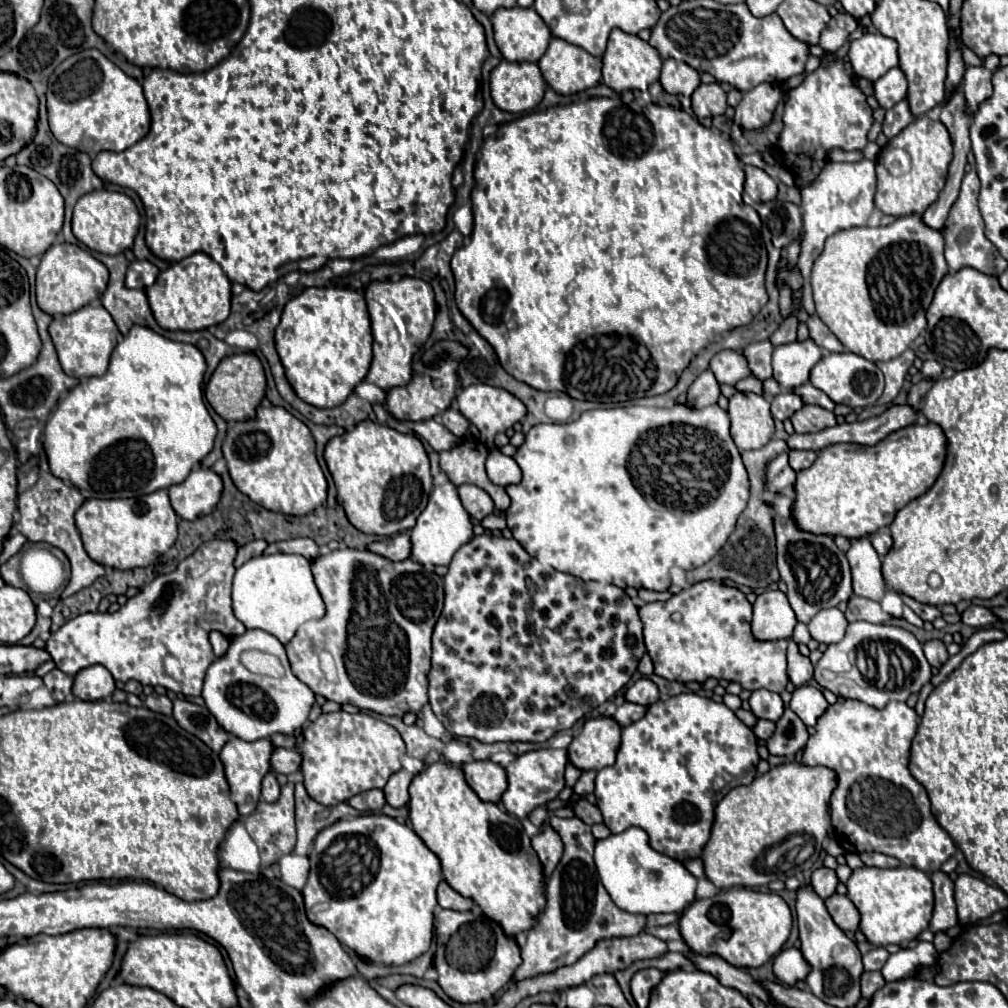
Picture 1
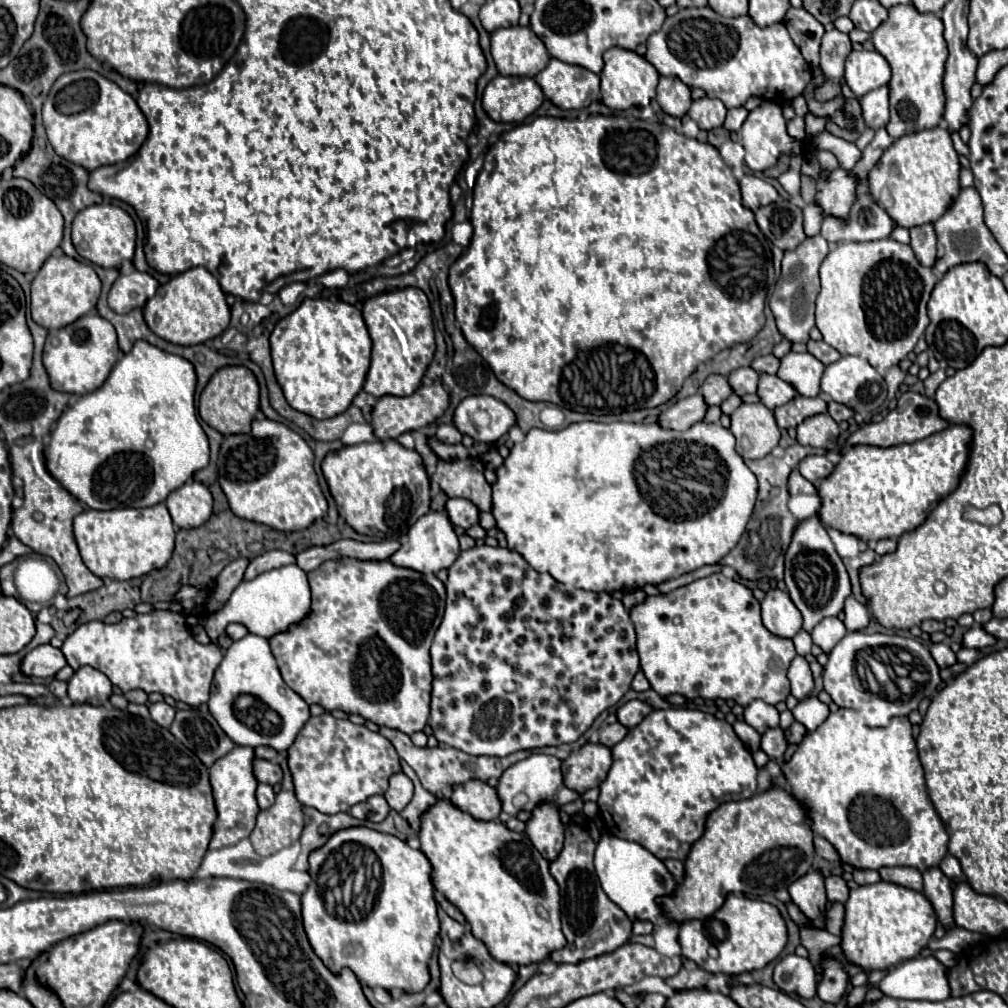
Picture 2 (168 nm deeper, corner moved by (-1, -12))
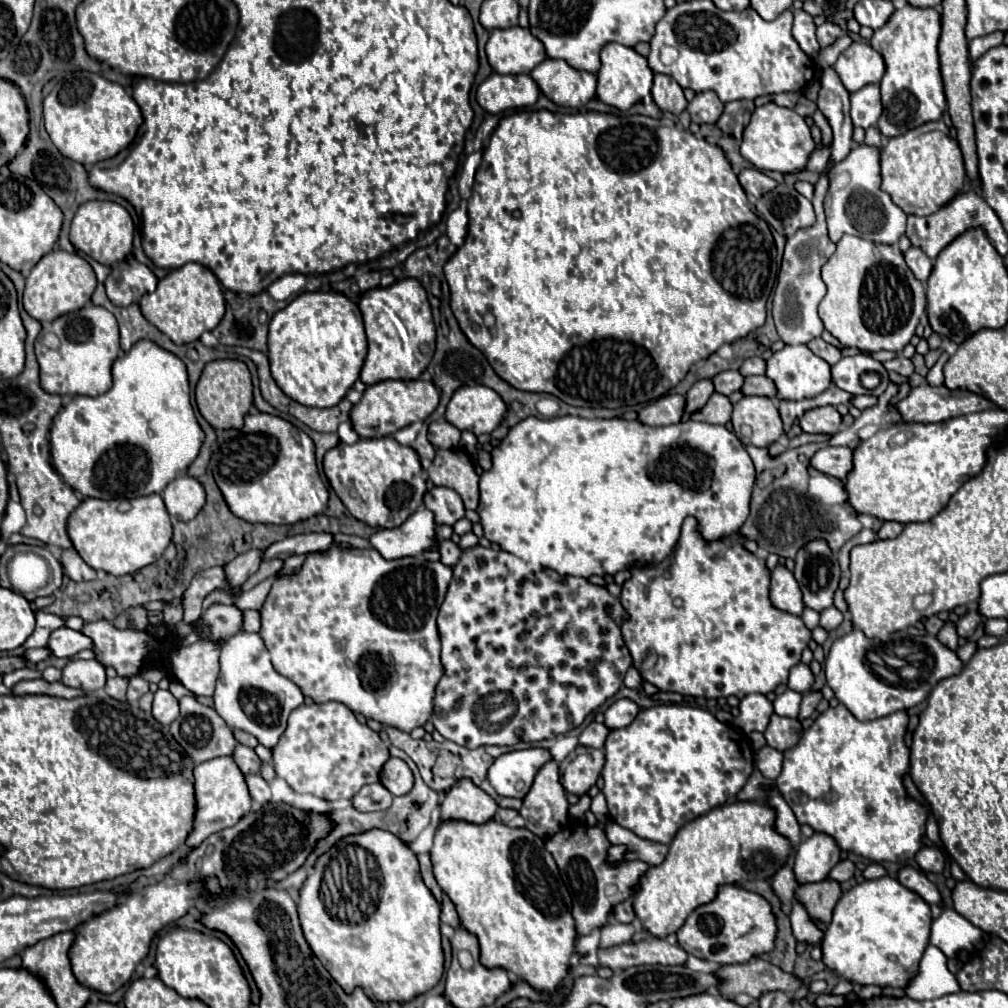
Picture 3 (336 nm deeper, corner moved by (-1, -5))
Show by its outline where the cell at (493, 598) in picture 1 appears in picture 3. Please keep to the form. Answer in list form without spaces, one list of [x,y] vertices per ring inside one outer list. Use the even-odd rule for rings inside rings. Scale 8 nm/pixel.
[[[474,546],[466,552],[462,552],[460,562],[454,566],[454,576],[448,586],[446,598],[440,606],[440,616],[438,616],[438,630],[440,630],[440,640],[442,640],[442,666],[444,666],[444,676],[438,682],[436,688],[436,698],[434,698],[434,712],[432,712],[432,724],[434,728],[446,738],[452,740],[460,746],[466,748],[480,748],[486,744],[494,746],[514,746],[518,742],[538,742],[544,738],[556,738],[560,734],[570,732],[572,728],[580,726],[584,718],[602,706],[608,698],[612,698],[618,688],[622,686],[626,670],[632,666],[632,658],[628,654],[628,648],[622,640],[620,626],[622,620],[626,618],[624,608],[616,596],[612,596],[608,590],[590,584],[586,578],[576,578],[576,576],[560,576],[558,572],[550,568],[538,568],[530,570],[530,566],[520,560],[518,556],[504,552],[504,550],[492,550],[492,548],[482,548]],[[502,710],[500,720],[490,720],[496,712]]]

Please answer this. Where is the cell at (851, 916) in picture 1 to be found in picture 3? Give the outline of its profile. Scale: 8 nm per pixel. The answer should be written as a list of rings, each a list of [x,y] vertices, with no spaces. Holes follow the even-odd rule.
[[[826,878],[818,884],[800,884],[794,892],[794,898],[808,910],[814,920],[828,926],[840,894],[840,884],[836,880]]]

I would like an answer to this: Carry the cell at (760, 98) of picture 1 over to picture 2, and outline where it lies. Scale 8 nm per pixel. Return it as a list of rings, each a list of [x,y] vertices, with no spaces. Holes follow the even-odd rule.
[[[766,101],[766,103],[758,105],[754,111],[750,111],[746,121],[742,123],[740,139],[742,139],[742,147],[746,151],[746,165],[752,171],[764,171],[764,169],[776,165],[780,153],[802,155],[802,143],[798,143],[798,141],[788,137],[788,133],[786,133],[786,119],[782,115],[782,109],[776,103],[768,103]]]

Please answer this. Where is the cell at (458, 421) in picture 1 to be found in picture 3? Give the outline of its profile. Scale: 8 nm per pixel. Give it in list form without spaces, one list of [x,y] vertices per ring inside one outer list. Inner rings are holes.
[[[432,422],[428,428],[428,440],[434,448],[456,448],[460,442],[460,430],[450,422]]]

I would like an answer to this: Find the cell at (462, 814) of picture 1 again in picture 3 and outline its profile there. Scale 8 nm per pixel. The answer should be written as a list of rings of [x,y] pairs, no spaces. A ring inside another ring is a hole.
[[[494,820],[486,824],[444,822],[436,830],[430,854],[434,876],[440,888],[454,902],[462,928],[474,934],[480,942],[482,966],[516,972],[520,980],[528,982],[542,994],[556,992],[570,972],[572,954],[576,954],[576,926],[572,918],[570,892],[560,878],[554,858],[544,848],[542,838],[532,834],[528,828],[508,828]]]

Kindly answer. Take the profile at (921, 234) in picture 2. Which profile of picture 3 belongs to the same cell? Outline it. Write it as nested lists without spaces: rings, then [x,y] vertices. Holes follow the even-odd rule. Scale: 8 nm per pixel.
[[[910,248],[908,252],[904,252],[904,260],[908,264],[908,268],[914,272],[914,276],[918,276],[918,280],[926,282],[930,272],[932,272],[932,260],[920,250],[920,248]]]

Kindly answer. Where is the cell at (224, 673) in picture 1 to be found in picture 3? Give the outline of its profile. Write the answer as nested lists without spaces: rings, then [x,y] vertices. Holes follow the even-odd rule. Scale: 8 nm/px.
[[[254,632],[232,636],[220,650],[220,678],[214,692],[214,708],[230,728],[240,728],[258,738],[266,748],[274,748],[286,730],[288,714],[304,702],[300,688],[278,674],[270,662],[264,640]],[[242,700],[248,700],[248,708]],[[270,716],[270,718],[268,718]]]

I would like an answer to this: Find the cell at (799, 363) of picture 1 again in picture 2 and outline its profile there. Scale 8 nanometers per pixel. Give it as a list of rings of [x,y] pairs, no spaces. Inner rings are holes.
[[[760,375],[758,395],[768,409],[774,409],[774,407],[780,407],[780,405],[788,403],[790,399],[798,397],[798,391],[794,391],[794,387],[790,387],[790,383],[778,379],[778,375]]]

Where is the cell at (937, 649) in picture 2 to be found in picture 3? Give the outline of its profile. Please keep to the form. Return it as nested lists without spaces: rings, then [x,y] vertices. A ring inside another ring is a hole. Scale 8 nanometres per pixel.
[[[944,622],[942,630],[936,636],[942,644],[946,644],[948,648],[958,648],[958,634],[956,634],[956,624],[954,622]]]

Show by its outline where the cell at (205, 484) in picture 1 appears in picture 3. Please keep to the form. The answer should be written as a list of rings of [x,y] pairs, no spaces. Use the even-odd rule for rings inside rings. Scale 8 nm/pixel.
[[[180,474],[164,488],[162,498],[172,518],[188,522],[202,510],[206,494],[196,478],[188,474]]]

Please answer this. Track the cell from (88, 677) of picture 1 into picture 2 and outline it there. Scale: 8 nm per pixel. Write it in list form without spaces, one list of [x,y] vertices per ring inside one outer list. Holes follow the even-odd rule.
[[[80,667],[68,681],[68,697],[72,703],[106,705],[112,695],[110,679],[92,667]]]

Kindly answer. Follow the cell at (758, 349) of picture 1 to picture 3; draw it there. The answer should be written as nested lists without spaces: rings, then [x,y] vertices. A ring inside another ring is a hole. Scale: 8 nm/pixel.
[[[726,370],[726,372],[720,372],[712,378],[714,390],[724,396],[730,396],[734,390],[740,390],[742,382],[744,382],[744,378],[736,370]]]

